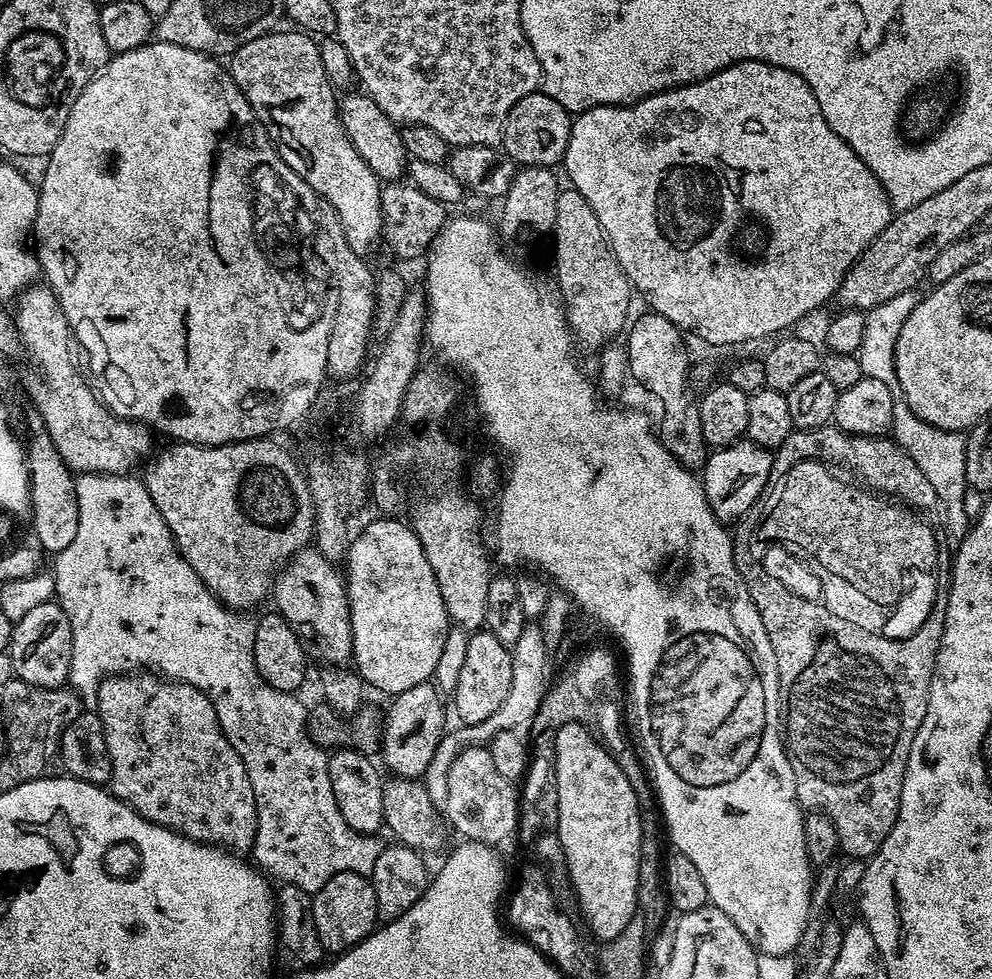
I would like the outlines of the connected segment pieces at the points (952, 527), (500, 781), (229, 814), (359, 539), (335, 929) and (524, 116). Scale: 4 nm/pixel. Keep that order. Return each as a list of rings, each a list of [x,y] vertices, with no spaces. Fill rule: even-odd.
[[[897,398],[894,402],[890,436],[899,448],[906,450],[906,454],[910,454],[910,458],[914,458],[914,466],[918,466],[918,470],[922,470],[922,474],[926,474],[930,486],[934,486],[934,494],[939,507],[941,509],[944,507],[943,543],[945,540],[950,546],[949,549],[952,550],[959,548],[970,527],[970,516],[968,520],[968,512],[964,509],[967,435],[964,432],[951,432],[935,428],[922,422],[922,418],[918,418],[909,410],[908,403],[904,399]]]
[[[467,747],[459,749],[453,764],[449,768],[448,787],[443,793],[444,812],[450,823],[456,827],[456,832],[465,841],[477,840],[480,844],[497,846],[508,835],[515,833],[518,828],[518,792],[513,781],[502,778],[494,766],[494,758],[488,753],[487,747]]]
[[[140,670],[135,674],[117,674],[101,680],[96,691],[94,707],[96,707],[97,714],[100,715],[100,724],[104,727],[104,744],[108,747],[106,763],[110,769],[110,791],[113,796],[117,796],[123,804],[129,804],[142,818],[163,828],[169,828],[170,831],[177,832],[179,836],[195,840],[197,844],[214,844],[233,854],[251,853],[252,844],[256,841],[254,790],[250,786],[250,778],[246,774],[246,766],[242,762],[242,758],[224,737],[224,731],[220,729],[214,706],[210,702],[210,698],[206,698],[206,694],[202,694],[202,690],[189,684],[183,684],[181,680],[167,679],[151,670]]]
[[[396,518],[372,520],[360,533],[351,537],[346,565],[348,617],[352,627],[352,659],[355,671],[369,689],[395,694],[419,684],[427,684],[435,677],[444,639],[450,629],[448,611],[442,602],[434,570],[420,546],[420,539],[407,523]]]
[[[356,872],[334,874],[322,890],[314,893],[311,902],[314,926],[325,953],[347,952],[349,948],[361,944],[377,927],[376,899],[368,876],[360,876]]]
[[[542,90],[520,98],[507,115],[501,136],[502,150],[521,167],[555,167],[564,158],[572,129],[572,116],[560,102]]]

